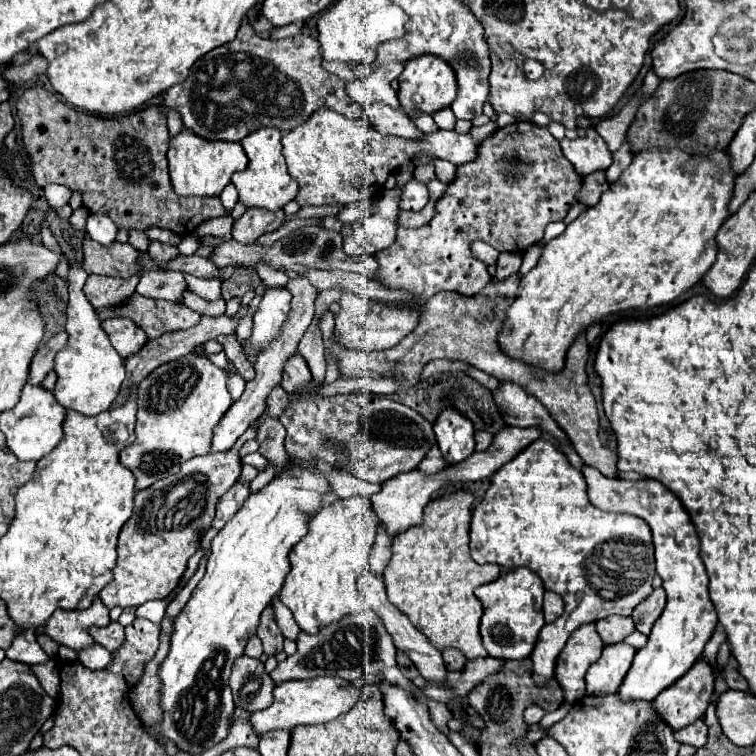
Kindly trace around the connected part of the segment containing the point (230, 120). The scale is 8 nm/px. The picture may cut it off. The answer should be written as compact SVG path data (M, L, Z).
M242 24L238 36L230 44L224 44L202 56L190 68L188 78L166 92L164 104L178 110L184 126L188 126L198 136L206 140L240 142L244 136L262 126L276 126L282 128L282 132L288 132L306 122L308 116L322 106L328 106L330 110L348 118L362 116L362 108L350 100L344 86L346 82L340 76L334 76L322 68L322 50L316 38L308 34L296 34L284 40L264 40L250 24Z

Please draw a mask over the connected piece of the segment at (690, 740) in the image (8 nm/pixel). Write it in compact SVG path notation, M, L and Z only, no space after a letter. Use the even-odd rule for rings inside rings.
M698 718L694 724L688 724L686 728L680 728L674 732L676 740L682 744L692 744L696 748L706 744L706 724L702 718Z

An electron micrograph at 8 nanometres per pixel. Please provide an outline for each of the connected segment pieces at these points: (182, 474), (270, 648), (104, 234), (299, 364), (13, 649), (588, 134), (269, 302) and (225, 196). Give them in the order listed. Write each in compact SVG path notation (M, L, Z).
M253 422L230 450L196 456L182 464L178 474L162 478L150 488L136 492L134 514L120 530L118 560L112 572L114 580L100 592L100 598L108 608L132 608L148 600L160 600L178 586L190 556L200 548L200 534L206 532L214 520L220 496L228 492L242 472L242 444L256 435Z
M268 606L262 616L260 616L260 624L258 624L258 632L256 632L264 644L264 654L266 656L274 656L276 652L282 650L282 642L284 642L284 636L280 632L280 628L276 626L274 622L274 612L272 612L272 606Z
M92 212L92 214L88 216L86 230L88 230L88 234L90 234L92 240L108 246L108 244L114 242L118 226L116 226L108 216L102 216L100 212Z
M294 354L284 366L284 376L280 386L286 392L302 392L310 384L310 380L312 380L312 374L306 360L300 354Z
M28 628L28 630L20 632L12 640L12 646L6 650L6 658L22 662L22 664L30 664L30 666L34 666L34 664L46 664L50 660L50 656L36 642L34 628Z
M594 126L584 128L584 132L574 140L564 138L560 144L564 156L574 164L580 176L596 172L598 168L606 170L612 164L612 154L602 136L594 130Z
M268 288L264 292L264 298L254 314L254 324L252 324L252 334L248 340L242 342L242 346L250 346L248 360L255 364L256 358L274 342L282 336L282 326L288 318L290 312L290 302L288 302L288 292L286 288Z
M230 182L230 184L222 190L220 198L222 198L222 202L224 202L226 208L234 208L234 204L238 202L238 190L236 190L236 186Z

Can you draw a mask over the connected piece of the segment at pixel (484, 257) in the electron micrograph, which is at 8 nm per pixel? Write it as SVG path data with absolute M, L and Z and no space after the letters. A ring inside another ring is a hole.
M476 240L474 244L472 244L472 252L474 252L474 256L478 258L478 260L482 260L484 264L496 264L496 260L498 260L498 250L494 250L490 244L486 244L486 242L480 242L480 240Z

